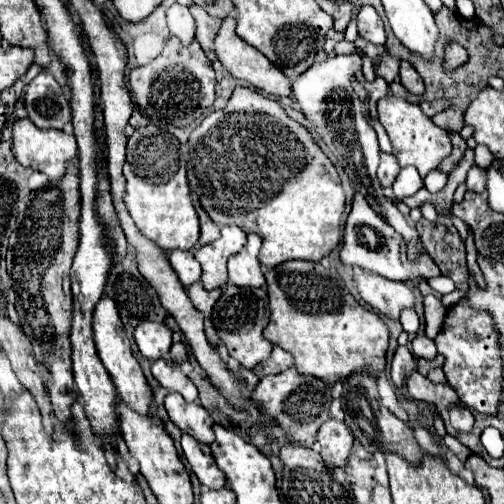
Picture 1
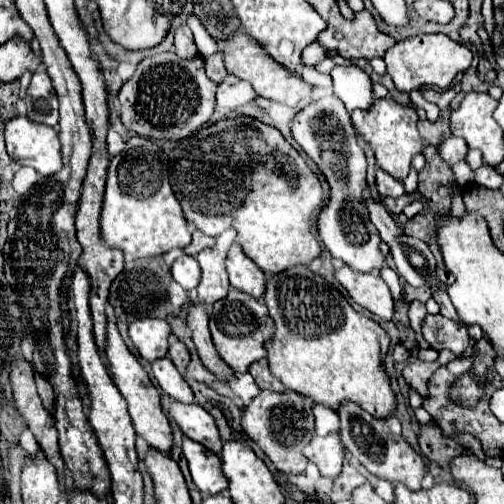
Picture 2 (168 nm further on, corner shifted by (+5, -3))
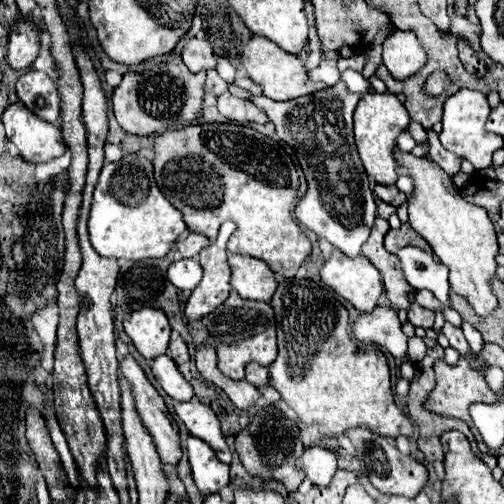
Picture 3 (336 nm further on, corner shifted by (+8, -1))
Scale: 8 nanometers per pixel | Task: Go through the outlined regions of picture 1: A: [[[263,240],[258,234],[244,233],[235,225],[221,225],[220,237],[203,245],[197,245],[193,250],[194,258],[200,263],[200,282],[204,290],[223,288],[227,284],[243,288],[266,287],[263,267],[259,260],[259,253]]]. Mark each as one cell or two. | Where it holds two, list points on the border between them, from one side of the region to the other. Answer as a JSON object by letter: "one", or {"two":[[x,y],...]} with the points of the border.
{"A":{"two":[[247,233],[243,246],[226,261],[229,283]]}}

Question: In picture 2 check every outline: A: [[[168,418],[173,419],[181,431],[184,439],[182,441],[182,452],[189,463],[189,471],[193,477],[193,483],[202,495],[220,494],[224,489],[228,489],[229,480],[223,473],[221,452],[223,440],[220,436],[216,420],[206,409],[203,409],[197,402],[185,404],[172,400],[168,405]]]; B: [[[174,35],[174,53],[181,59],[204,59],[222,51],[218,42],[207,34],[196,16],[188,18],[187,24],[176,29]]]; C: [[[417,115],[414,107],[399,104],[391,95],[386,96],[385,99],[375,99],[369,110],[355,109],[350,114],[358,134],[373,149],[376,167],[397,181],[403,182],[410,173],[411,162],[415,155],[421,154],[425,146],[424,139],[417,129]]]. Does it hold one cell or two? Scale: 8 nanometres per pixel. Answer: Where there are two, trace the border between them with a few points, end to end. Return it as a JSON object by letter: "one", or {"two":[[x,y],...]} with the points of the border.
{"A":{"two":[[184,436],[193,438],[219,455]]},"B":{"two":[[187,23],[192,32],[198,53],[201,56]]},"C":"one"}

